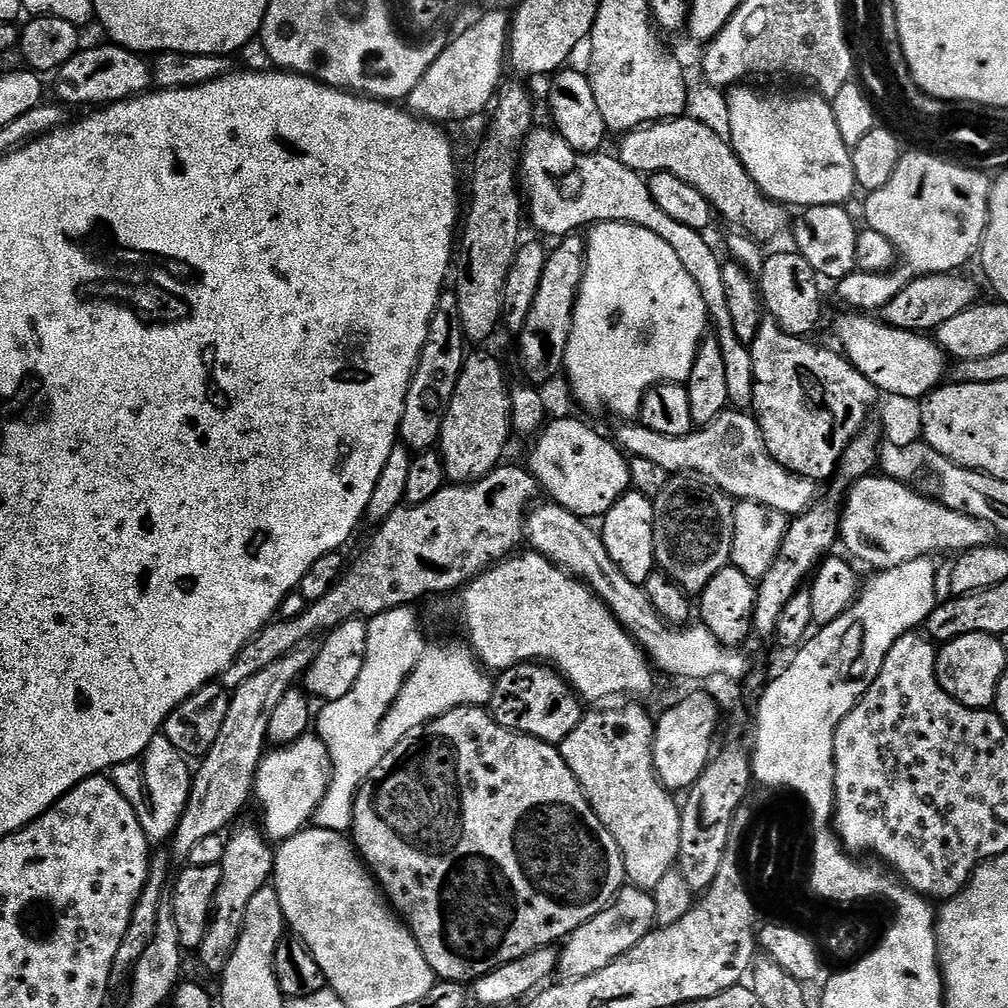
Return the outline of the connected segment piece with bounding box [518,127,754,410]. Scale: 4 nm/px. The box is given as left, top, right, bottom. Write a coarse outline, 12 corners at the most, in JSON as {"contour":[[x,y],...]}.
{"contour":[[528,133],[518,188],[540,232],[636,224],[658,234],[722,346],[729,405],[753,402],[752,349],[734,334],[724,264],[615,155]]}

